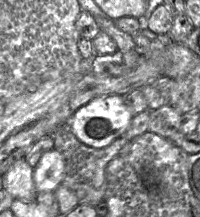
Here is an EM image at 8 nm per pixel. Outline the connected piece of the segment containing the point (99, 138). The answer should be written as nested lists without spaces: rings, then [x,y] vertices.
[[[119,94],[95,97],[70,118],[75,136],[91,147],[105,147],[128,128],[133,113]]]

